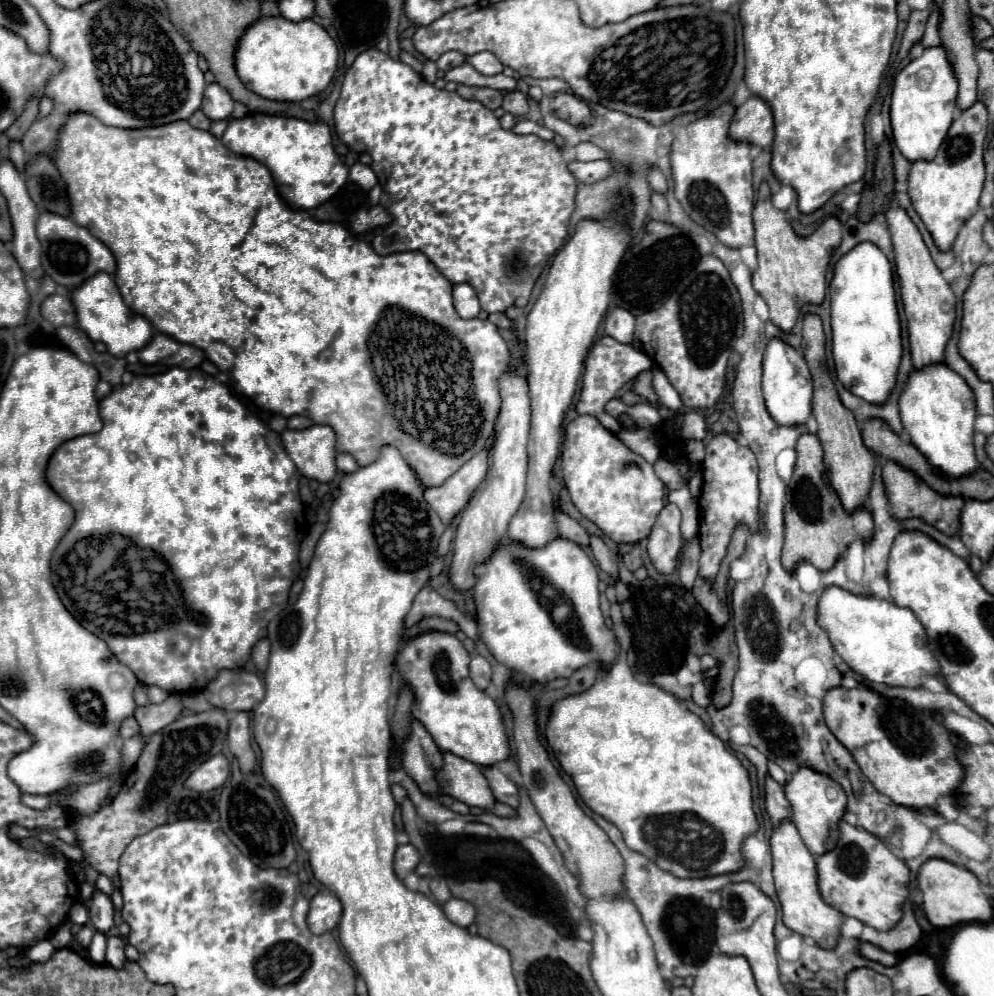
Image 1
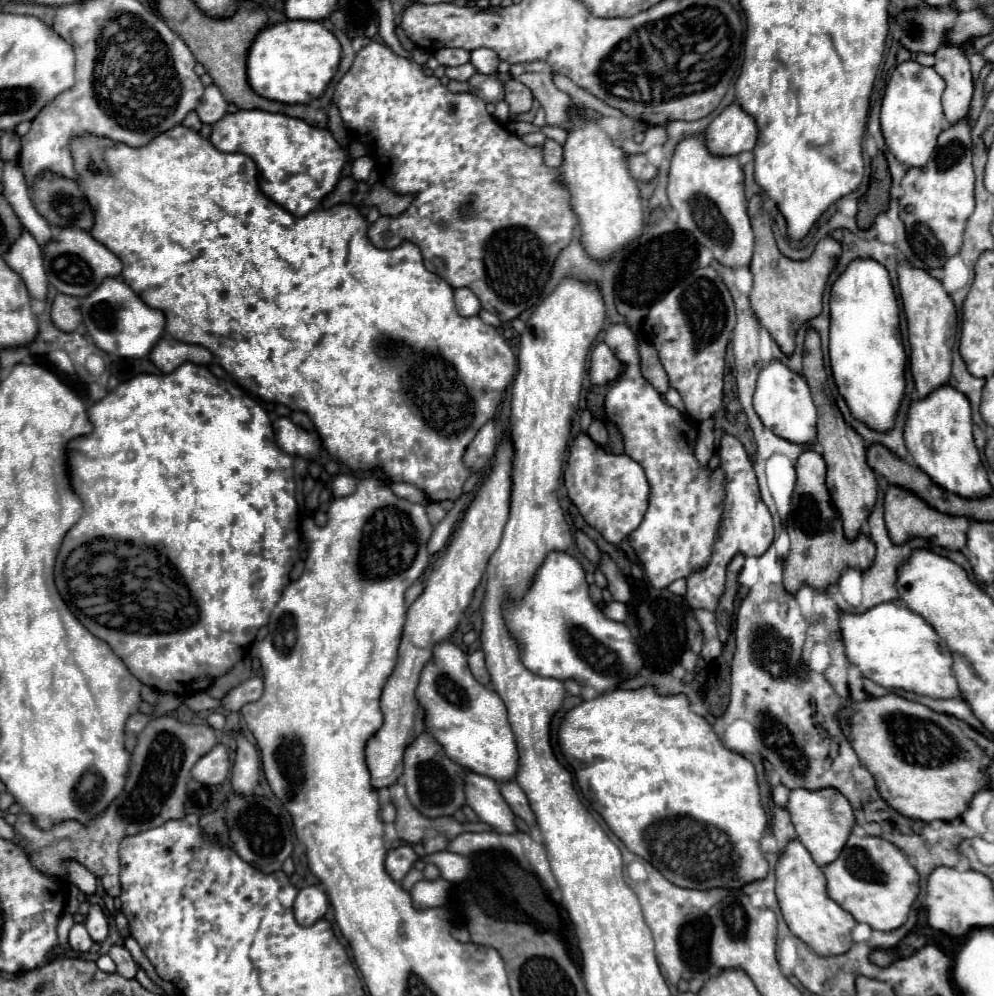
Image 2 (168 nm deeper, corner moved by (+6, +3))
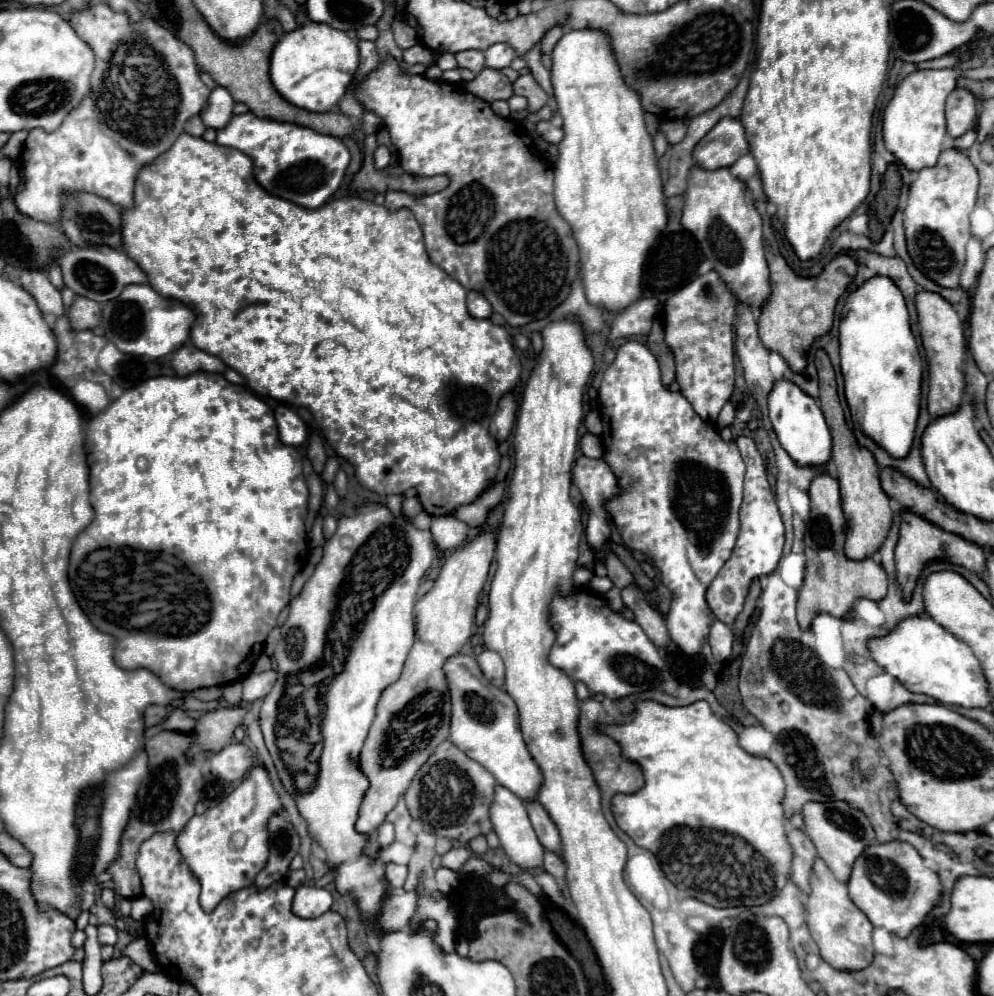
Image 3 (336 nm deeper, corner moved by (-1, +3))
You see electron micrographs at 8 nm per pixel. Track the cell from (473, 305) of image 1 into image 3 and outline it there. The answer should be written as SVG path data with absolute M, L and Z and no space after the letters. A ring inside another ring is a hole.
M468 291L468 313L476 319L488 319L492 315L492 305L488 303L488 299L482 293L476 291Z

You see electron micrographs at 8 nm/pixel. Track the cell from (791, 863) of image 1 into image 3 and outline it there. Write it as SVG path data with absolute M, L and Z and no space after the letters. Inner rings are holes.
M816 859L814 867L812 867L812 893L808 897L806 915L808 915L806 921L810 927L812 939L816 941L820 955L828 965L832 965L834 969L840 969L840 971L862 971L872 963L874 925L854 905L854 901L848 895L848 887L834 877L834 873L826 867L826 863L822 859Z

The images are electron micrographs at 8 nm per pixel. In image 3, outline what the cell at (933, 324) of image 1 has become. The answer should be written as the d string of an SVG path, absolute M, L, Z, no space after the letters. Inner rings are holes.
M920 291L916 297L916 309L918 309L922 345L928 359L928 373L930 373L928 411L932 419L938 419L948 413L956 413L956 409L960 409L960 405L964 403L964 389L966 389L966 381L962 373L962 355L966 349L964 327L956 309L942 297L936 297L936 293Z

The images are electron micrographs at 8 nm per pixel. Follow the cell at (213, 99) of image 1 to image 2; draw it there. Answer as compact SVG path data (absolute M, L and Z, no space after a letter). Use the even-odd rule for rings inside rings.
M209 85L209 87L205 87L205 93L195 111L203 123L213 125L227 113L227 101L223 99L221 91L215 85Z

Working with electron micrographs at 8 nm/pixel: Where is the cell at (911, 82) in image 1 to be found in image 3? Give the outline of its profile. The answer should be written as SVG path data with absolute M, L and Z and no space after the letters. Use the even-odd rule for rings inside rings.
M938 69L938 71L914 71L910 73L894 91L882 117L882 135L886 149L910 171L920 171L932 167L938 161L942 143L946 139L946 119L944 101L956 87L958 71Z

